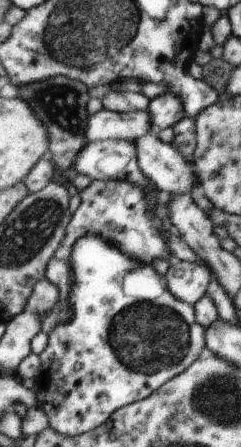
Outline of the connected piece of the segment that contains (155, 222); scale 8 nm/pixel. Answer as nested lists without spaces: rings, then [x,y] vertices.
[[[93,179],[91,184],[81,192],[81,203],[75,210],[74,218],[67,229],[67,238],[57,250],[54,260],[51,260],[49,269],[46,270],[46,279],[58,286],[61,295],[57,309],[51,309],[42,316],[42,331],[49,334],[59,323],[64,323],[73,316],[73,311],[68,303],[72,286],[71,253],[74,244],[83,235],[107,234],[109,242],[115,242],[123,254],[135,260],[143,260],[152,264],[154,260],[169,261],[172,256],[171,249],[164,239],[166,231],[175,231],[169,216],[169,198],[171,196],[159,192],[159,204],[149,210],[148,194],[141,185],[133,185],[123,179]]]

